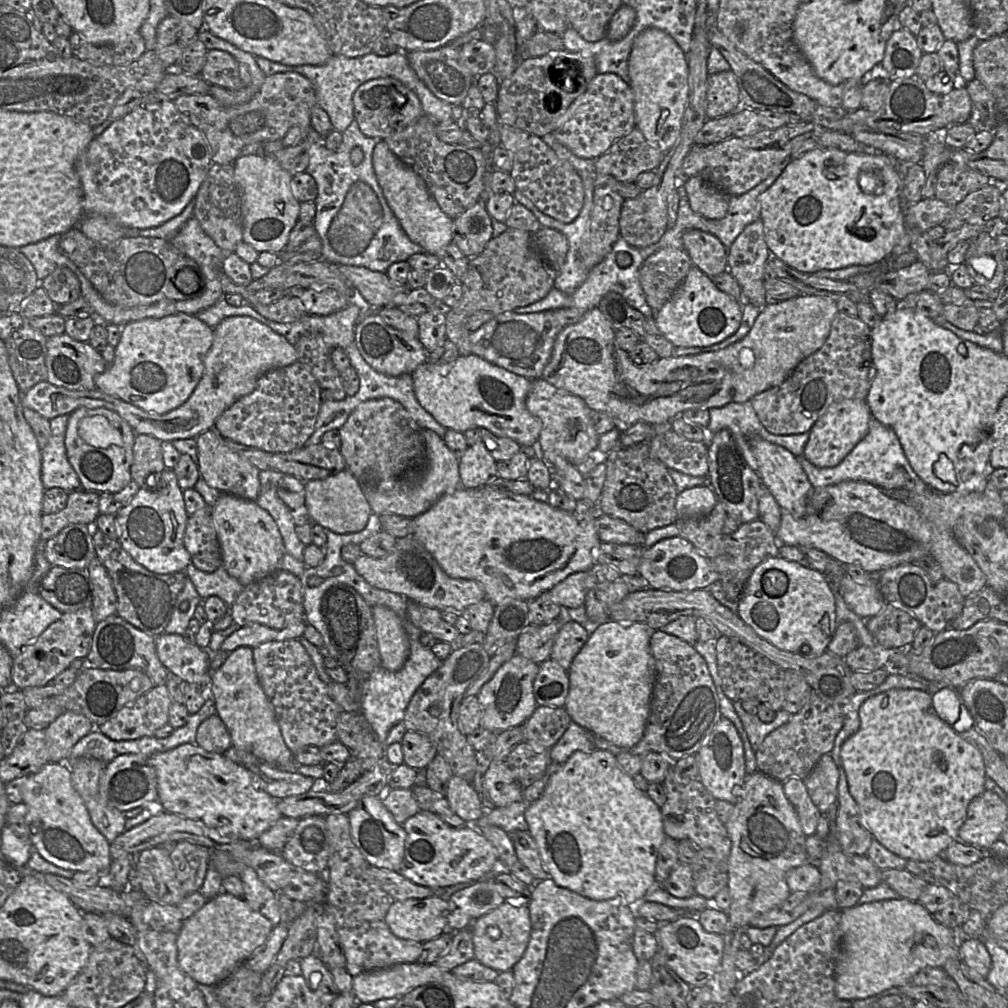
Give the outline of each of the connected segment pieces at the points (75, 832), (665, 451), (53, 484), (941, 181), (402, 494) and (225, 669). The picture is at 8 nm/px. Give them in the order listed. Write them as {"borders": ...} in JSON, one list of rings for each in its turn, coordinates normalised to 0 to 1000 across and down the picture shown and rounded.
{"borders":[[[[48,756],[38,766],[28,769],[22,783],[27,800],[25,814],[35,844],[63,862],[106,866],[111,856],[110,837],[92,818],[82,793],[71,777],[66,757]]],[[[668,426],[648,435],[647,449],[663,465],[689,473],[702,473],[702,440],[686,438]]],[[[68,412],[57,413],[51,417],[51,433],[42,445],[41,476],[45,486],[62,484],[66,489],[80,484],[80,478],[67,457],[64,432]]],[[[939,161],[930,170],[928,196],[948,203],[961,191],[980,184],[982,179],[962,166]]],[[[420,426],[422,452],[419,459],[405,466],[384,488],[376,488],[371,482],[359,482],[360,489],[370,509],[392,510],[412,514],[425,507],[440,491],[461,484],[457,480],[455,454],[443,443],[439,436],[427,426]]],[[[239,641],[227,648],[224,656],[210,667],[207,690],[213,696],[214,709],[228,726],[230,741],[250,747],[268,759],[283,760],[293,755],[280,730],[272,701],[257,678],[250,643]]]]}

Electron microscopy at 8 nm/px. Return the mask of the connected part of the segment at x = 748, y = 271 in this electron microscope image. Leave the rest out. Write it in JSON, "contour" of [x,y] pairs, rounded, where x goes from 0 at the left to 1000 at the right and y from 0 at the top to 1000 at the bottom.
{"contour":[[[753,216],[742,223],[730,236],[722,247],[722,267],[735,285],[735,303],[745,302],[752,306],[758,306],[760,302],[760,290],[758,287],[758,266],[764,257],[765,251],[758,235],[758,224]]]}

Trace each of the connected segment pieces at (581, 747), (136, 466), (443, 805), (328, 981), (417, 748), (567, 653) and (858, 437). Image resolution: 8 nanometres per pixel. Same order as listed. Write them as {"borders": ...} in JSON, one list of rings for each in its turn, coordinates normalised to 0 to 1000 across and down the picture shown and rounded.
{"borders":[[[[567,714],[553,738],[547,742],[547,757],[560,758],[571,745],[586,747],[591,744],[587,729]]],[[[135,431],[132,441],[132,458],[129,463],[131,476],[135,472],[146,475],[149,470],[160,470],[165,464],[159,437],[145,431]]],[[[412,779],[409,785],[416,798],[417,805],[429,806],[448,820],[465,818],[464,815],[459,813],[448,804],[441,790],[429,784],[425,779]]],[[[309,946],[297,952],[300,968],[305,977],[316,989],[318,994],[326,999],[337,985],[331,976],[326,960],[313,946]]],[[[404,725],[398,738],[401,757],[413,764],[423,762],[434,749],[430,736],[417,726]]],[[[561,615],[551,633],[546,653],[564,665],[567,655],[585,630],[585,625],[576,618]]],[[[836,396],[827,399],[803,428],[797,453],[813,464],[830,462],[859,433],[864,417],[865,410],[859,396]]]]}

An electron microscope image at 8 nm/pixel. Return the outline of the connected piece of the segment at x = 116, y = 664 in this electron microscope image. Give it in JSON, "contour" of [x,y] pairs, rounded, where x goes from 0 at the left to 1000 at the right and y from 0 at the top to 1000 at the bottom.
{"contour":[[[110,610],[96,618],[85,659],[100,664],[138,664],[151,675],[153,681],[165,680],[169,667],[158,655],[154,633],[133,622],[118,610]]]}

